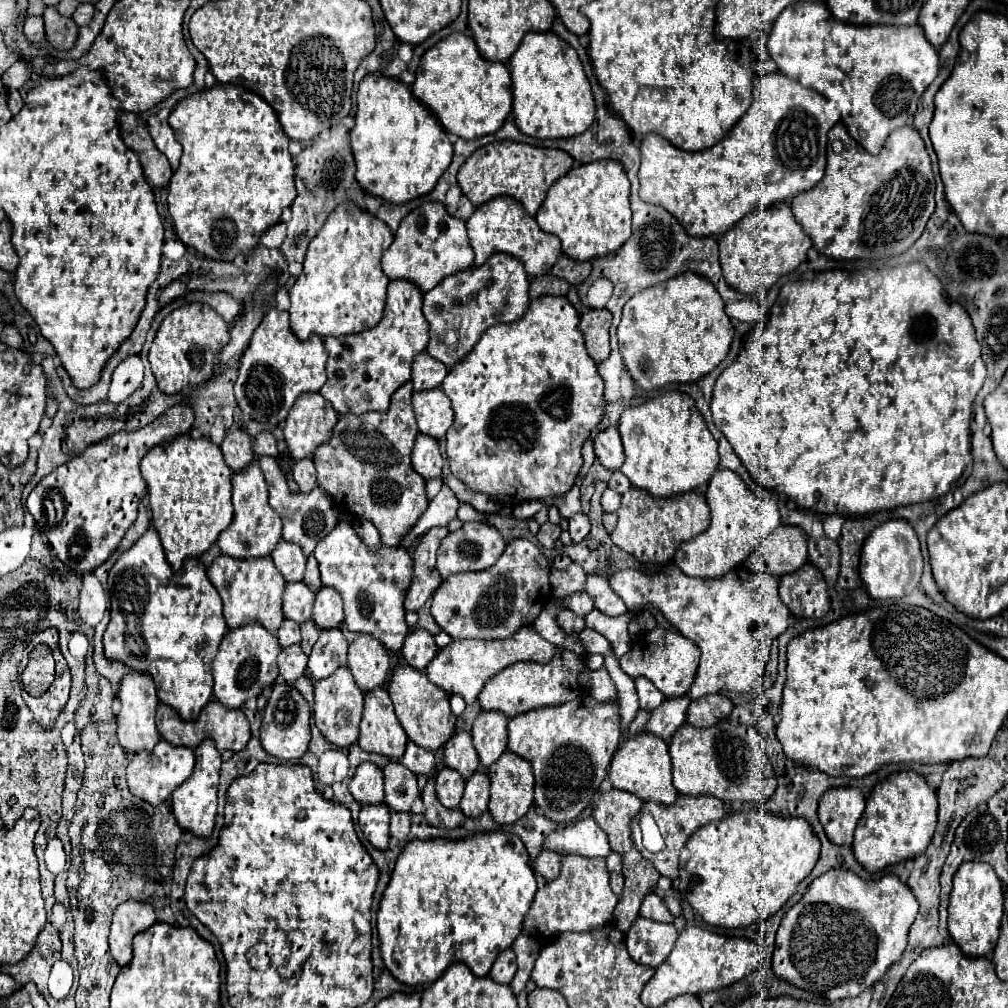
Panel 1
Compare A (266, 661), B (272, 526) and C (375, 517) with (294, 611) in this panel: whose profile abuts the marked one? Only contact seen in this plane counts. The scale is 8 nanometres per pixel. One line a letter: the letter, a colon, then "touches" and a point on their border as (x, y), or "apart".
A: apart
B: apart
C: apart

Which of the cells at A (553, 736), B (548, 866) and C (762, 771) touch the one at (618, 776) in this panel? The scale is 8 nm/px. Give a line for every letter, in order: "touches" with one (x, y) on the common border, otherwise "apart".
A: touches (611, 760)
B: apart
C: touches (671, 769)

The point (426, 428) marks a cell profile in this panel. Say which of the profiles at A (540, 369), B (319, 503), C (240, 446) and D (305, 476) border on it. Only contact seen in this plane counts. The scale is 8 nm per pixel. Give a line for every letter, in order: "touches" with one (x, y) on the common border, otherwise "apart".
A: touches (451, 408)
B: apart
C: apart
D: apart

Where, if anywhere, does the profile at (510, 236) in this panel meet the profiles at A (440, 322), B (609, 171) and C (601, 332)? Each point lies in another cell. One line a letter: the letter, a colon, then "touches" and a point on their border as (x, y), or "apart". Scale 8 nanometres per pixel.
A: touches (509, 255)
B: touches (549, 233)
C: apart

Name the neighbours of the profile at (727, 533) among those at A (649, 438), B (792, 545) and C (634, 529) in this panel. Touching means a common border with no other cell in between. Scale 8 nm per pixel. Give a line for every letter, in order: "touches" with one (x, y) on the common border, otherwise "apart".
A: touches (710, 479)
B: touches (760, 543)
C: touches (698, 533)

